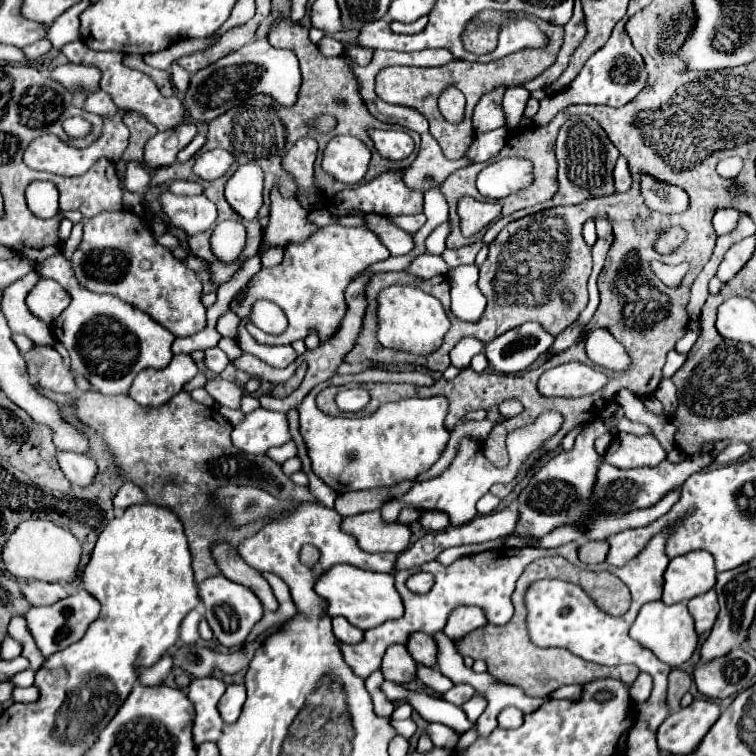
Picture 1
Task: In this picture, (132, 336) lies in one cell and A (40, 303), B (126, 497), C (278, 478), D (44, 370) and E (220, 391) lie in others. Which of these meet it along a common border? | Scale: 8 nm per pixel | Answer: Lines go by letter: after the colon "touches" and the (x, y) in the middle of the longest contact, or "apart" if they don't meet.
A: touches (64, 290)
B: apart
C: touches (107, 395)
D: touches (71, 369)
E: apart

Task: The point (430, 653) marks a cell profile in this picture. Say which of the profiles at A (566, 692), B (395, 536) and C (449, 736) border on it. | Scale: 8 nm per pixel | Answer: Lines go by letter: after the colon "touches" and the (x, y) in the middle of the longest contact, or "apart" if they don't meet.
A: apart
B: apart
C: apart

